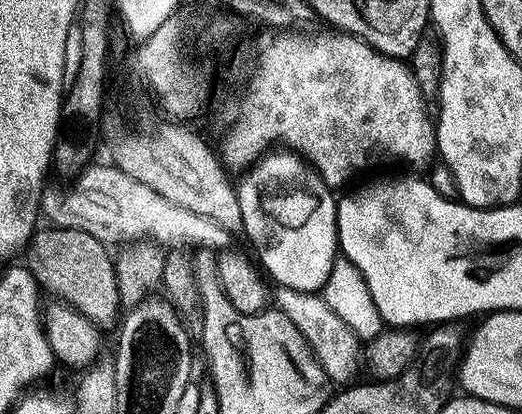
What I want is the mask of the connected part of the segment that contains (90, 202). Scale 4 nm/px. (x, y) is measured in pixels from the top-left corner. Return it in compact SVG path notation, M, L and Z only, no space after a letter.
M90 164L75 178L65 190L45 189L42 195L42 214L48 217L53 227L74 228L90 232L99 242L113 244L119 238L124 240L151 240L167 248L203 248L223 251L230 238L230 231L214 219L188 210L179 201L155 194L144 183L134 180L115 164L96 166Z

